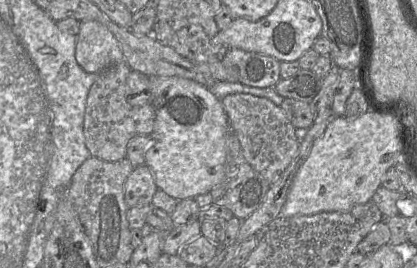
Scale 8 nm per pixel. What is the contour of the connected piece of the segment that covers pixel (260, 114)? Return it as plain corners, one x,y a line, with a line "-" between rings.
231,94
221,99
230,131
239,139
243,155
251,167
270,185
277,182
298,153
299,142
295,128
280,106
271,100
252,94

